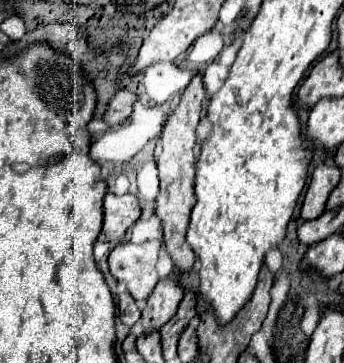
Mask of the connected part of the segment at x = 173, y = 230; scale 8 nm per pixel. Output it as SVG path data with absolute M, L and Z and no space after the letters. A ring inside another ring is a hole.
M194 76L186 90L182 92L180 104L176 106L174 116L168 118L164 132L162 132L162 154L158 158L158 172L160 172L160 196L158 196L158 206L156 206L156 216L162 222L162 234L166 242L166 250L174 262L174 268L178 272L190 272L194 266L194 252L186 244L186 228L190 220L190 210L196 202L194 198L194 170L196 170L196 126L200 122L200 112L202 104L206 100L206 90L202 86L202 78Z

